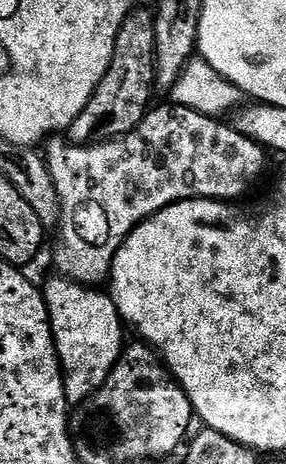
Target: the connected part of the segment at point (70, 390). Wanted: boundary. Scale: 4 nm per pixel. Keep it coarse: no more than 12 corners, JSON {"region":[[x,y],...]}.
{"region":[[55,277],[42,294],[69,404],[120,360],[111,294]]}

